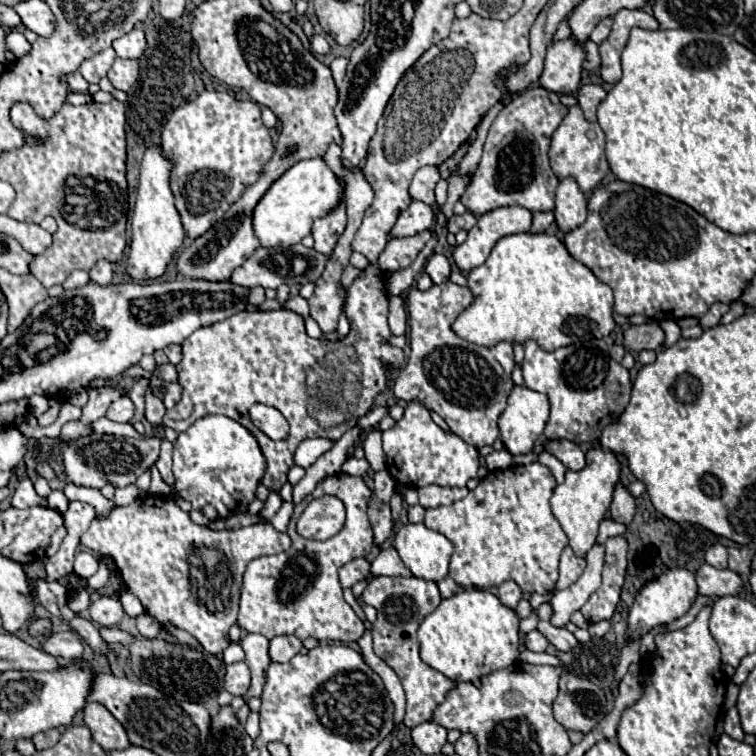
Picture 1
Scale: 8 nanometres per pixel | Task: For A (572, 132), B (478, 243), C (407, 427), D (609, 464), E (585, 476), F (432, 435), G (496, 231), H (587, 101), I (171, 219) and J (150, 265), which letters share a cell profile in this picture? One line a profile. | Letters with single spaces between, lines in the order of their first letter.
A
B G
C F
D E
H
I J

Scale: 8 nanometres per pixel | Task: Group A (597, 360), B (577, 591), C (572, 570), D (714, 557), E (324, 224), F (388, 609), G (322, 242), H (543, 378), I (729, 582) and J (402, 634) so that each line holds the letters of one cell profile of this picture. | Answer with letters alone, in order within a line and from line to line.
A H
B
C
D
E G
F J
I

